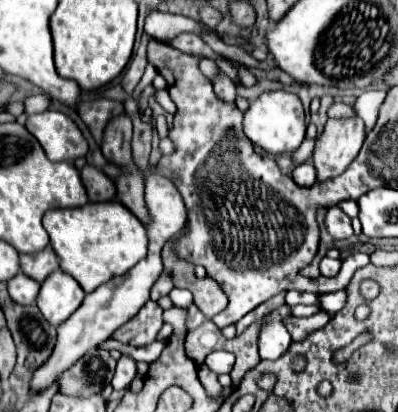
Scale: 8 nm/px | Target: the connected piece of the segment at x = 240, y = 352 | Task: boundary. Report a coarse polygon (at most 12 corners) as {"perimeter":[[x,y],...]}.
{"perimeter":[[255,320],[241,336],[227,340],[237,358],[229,372],[235,386],[257,364]]}

